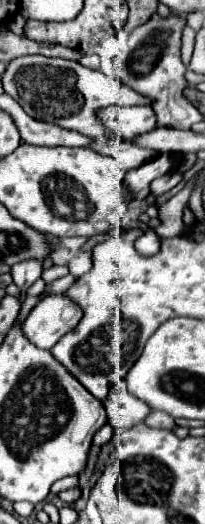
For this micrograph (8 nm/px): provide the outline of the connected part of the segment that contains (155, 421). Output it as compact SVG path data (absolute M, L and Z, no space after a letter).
M153 410L153 412L145 418L145 424L151 426L151 428L167 428L167 430L171 430L171 428L175 426L173 418L167 416L165 412L159 412L159 410Z

